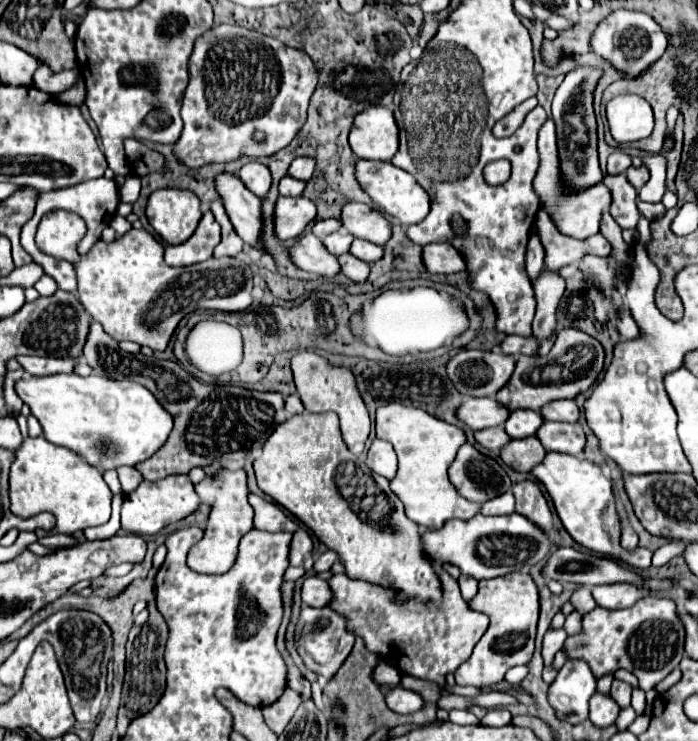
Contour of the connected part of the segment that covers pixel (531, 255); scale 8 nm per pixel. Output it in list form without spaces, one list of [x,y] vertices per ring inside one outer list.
[[[531,235],[529,247],[527,247],[527,273],[531,279],[537,277],[537,273],[545,267],[545,249],[537,235]]]

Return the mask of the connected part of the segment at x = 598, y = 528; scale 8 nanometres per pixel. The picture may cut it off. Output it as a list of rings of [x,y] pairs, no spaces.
[[[547,453],[545,461],[539,463],[531,473],[537,481],[541,481],[547,487],[565,529],[579,545],[587,547],[589,551],[627,561],[627,565],[635,565],[635,569],[651,567],[653,551],[645,547],[628,551],[620,546],[621,517],[615,505],[613,483],[601,473],[599,465],[591,461],[581,461],[579,457],[573,457],[573,455]]]

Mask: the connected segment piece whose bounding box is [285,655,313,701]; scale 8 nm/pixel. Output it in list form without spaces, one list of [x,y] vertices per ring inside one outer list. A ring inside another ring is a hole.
[[[285,655],[285,661],[287,661],[287,667],[289,667],[289,681],[287,681],[287,685],[291,689],[297,689],[301,695],[305,695],[307,701],[313,701],[311,699],[311,683],[301,675],[299,667],[293,663],[293,659],[289,655]]]

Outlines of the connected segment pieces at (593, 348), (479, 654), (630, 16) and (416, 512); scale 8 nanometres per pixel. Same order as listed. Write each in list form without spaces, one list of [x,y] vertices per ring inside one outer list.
[[[567,327],[557,333],[557,341],[545,357],[539,355],[517,357],[517,367],[511,381],[495,395],[495,399],[507,405],[511,411],[515,409],[539,411],[543,405],[551,401],[575,399],[577,395],[585,393],[597,381],[599,373],[603,371],[603,363],[605,363],[603,345],[591,335],[583,333],[581,329]]]
[[[515,571],[507,577],[479,581],[479,591],[469,601],[469,607],[489,615],[491,625],[475,645],[473,655],[455,671],[457,685],[479,687],[499,683],[511,667],[531,661],[539,619],[539,589],[527,571]]]
[[[619,9],[619,11],[611,13],[605,21],[599,23],[599,27],[595,29],[595,33],[591,37],[591,47],[597,55],[601,55],[609,63],[613,63],[619,71],[635,77],[665,53],[667,37],[665,37],[661,25],[651,15],[647,15],[643,11]]]
[[[389,403],[377,409],[377,437],[389,441],[395,447],[399,471],[397,477],[391,481],[391,489],[395,495],[401,497],[405,505],[405,515],[419,527],[441,529],[445,521],[453,517],[467,521],[479,513],[479,503],[463,499],[447,475],[457,449],[467,441],[463,429],[433,417],[419,407]]]

